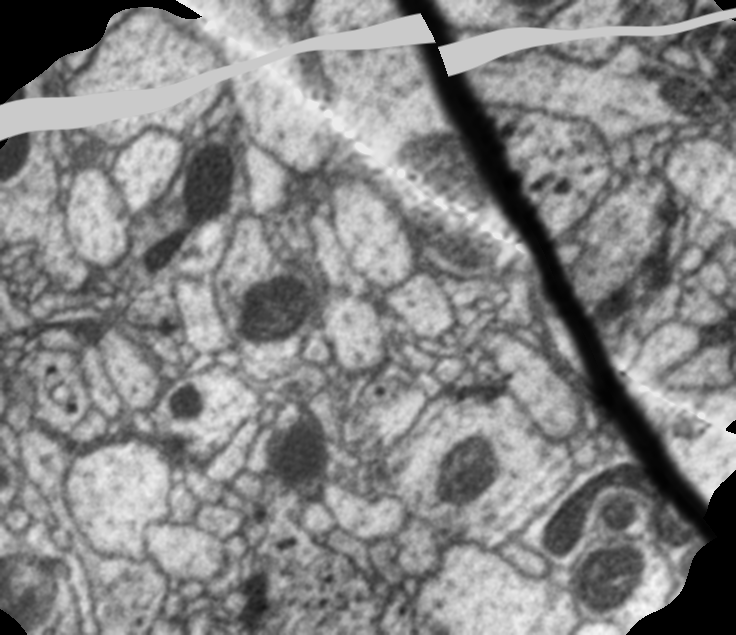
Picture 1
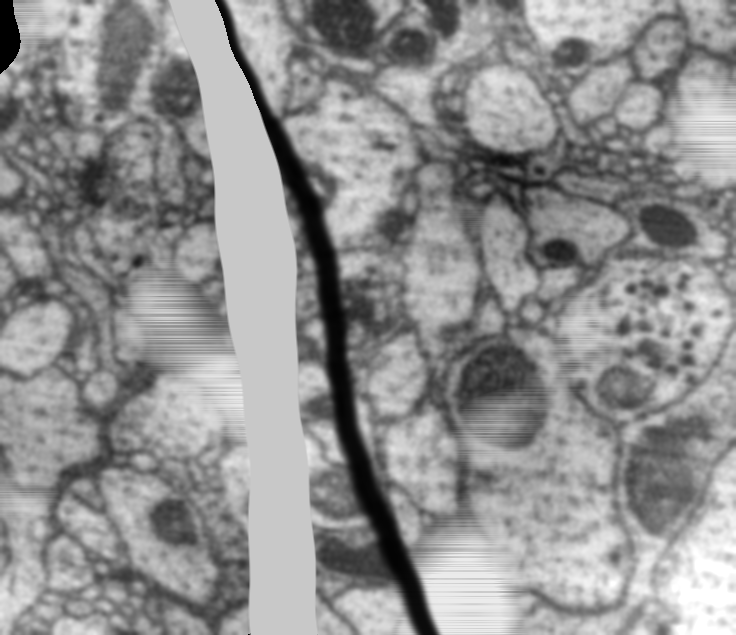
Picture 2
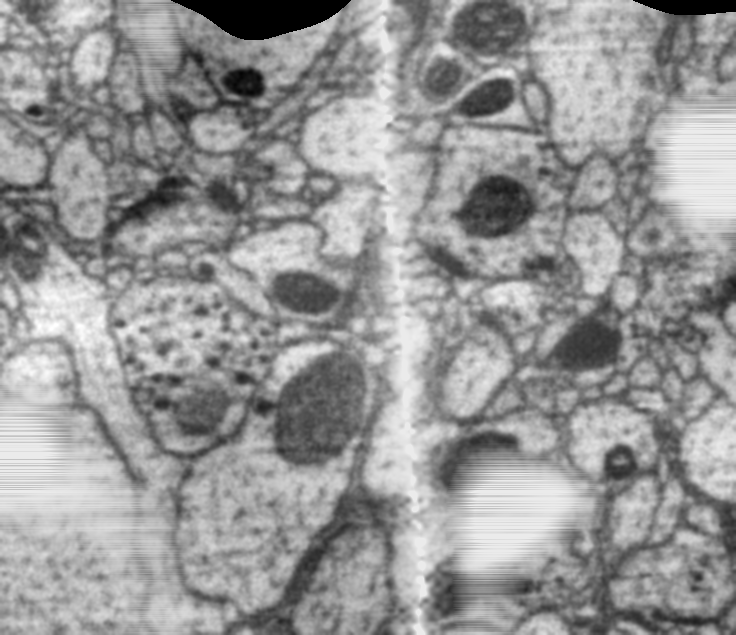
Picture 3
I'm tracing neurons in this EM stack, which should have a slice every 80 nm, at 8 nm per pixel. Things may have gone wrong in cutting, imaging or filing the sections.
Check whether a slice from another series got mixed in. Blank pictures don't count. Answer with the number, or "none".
none

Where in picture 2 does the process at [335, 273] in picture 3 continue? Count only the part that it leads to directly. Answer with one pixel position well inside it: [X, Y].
[564, 229]

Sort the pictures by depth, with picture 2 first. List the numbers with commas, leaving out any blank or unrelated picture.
2, 1, 3

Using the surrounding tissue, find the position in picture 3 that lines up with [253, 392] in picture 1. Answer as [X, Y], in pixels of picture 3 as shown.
[571, 424]

